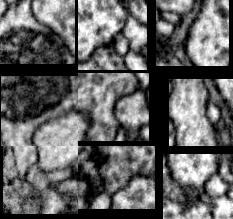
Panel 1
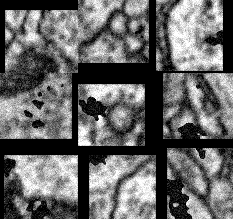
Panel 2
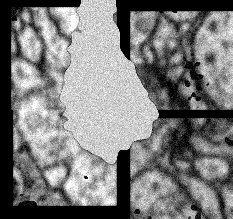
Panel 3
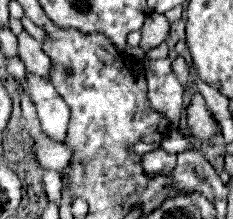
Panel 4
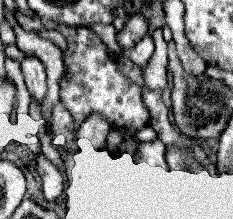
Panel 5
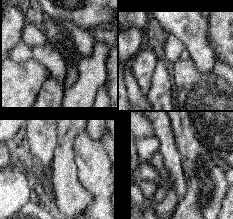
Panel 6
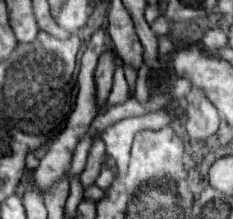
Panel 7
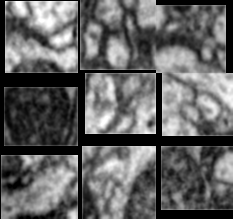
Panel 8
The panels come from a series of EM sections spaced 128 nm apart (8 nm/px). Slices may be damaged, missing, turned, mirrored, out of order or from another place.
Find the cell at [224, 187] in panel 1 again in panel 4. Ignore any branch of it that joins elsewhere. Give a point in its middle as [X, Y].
[174, 142]

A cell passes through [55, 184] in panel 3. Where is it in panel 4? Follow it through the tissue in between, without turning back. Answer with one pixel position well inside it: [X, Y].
[52, 156]

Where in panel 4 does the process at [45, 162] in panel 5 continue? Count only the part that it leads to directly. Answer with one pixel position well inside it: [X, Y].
[51, 217]

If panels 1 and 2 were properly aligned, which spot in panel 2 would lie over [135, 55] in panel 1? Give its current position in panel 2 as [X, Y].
[130, 41]

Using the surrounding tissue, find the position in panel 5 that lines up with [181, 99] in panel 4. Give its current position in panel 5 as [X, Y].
[172, 87]

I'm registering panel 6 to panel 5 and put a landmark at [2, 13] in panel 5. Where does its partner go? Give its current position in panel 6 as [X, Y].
[18, 12]

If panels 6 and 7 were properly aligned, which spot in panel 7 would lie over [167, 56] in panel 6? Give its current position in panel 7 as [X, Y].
[85, 38]

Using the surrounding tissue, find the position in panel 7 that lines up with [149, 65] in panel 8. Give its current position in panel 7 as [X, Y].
[152, 63]

